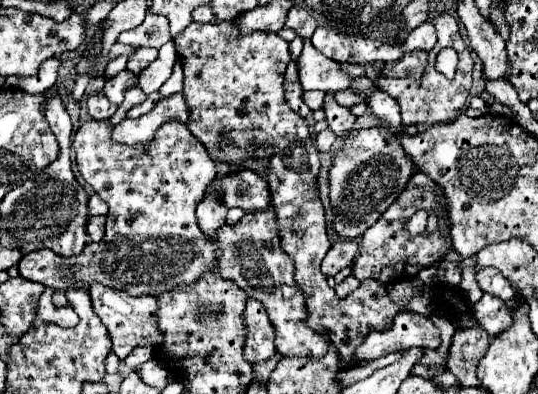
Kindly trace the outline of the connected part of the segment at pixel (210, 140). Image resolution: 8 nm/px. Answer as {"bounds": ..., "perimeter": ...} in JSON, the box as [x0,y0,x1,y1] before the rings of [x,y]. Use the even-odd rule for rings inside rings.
{"bounds":[176,21,408,365],"perimeter":[[[234,21],[230,23],[190,23],[182,35],[176,39],[176,51],[180,57],[184,57],[184,97],[190,105],[190,121],[188,129],[204,143],[208,153],[214,161],[230,161],[240,163],[240,169],[252,169],[260,177],[268,179],[270,185],[270,199],[278,215],[278,227],[280,227],[280,239],[282,249],[294,259],[296,265],[296,283],[302,287],[306,297],[306,309],[310,313],[308,325],[314,331],[326,329],[330,333],[330,341],[338,347],[342,365],[348,365],[352,359],[354,349],[358,343],[362,343],[362,337],[370,329],[384,329],[390,325],[394,315],[398,311],[406,311],[408,301],[392,303],[388,299],[386,287],[382,287],[376,279],[360,281],[360,287],[350,293],[350,297],[336,297],[334,289],[326,283],[326,277],[322,277],[320,261],[324,259],[328,251],[328,235],[326,235],[326,219],[324,219],[324,207],[318,199],[318,169],[320,169],[320,157],[318,149],[310,137],[308,123],[304,117],[300,117],[296,111],[290,109],[290,105],[284,99],[284,71],[286,65],[292,61],[288,43],[280,39],[274,33],[260,33],[250,39],[248,35],[240,35]],[[226,129],[226,133],[234,133],[234,137],[228,139],[228,145],[222,145],[220,133]]]}

